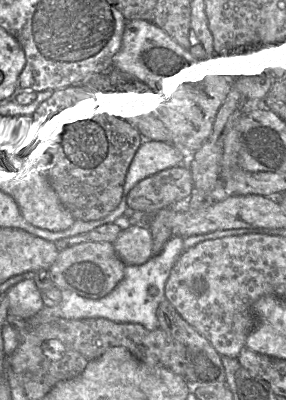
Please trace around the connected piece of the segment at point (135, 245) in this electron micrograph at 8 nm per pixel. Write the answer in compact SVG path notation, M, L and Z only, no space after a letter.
M133 224L112 243L125 265L141 265L152 257L152 236L147 224Z

